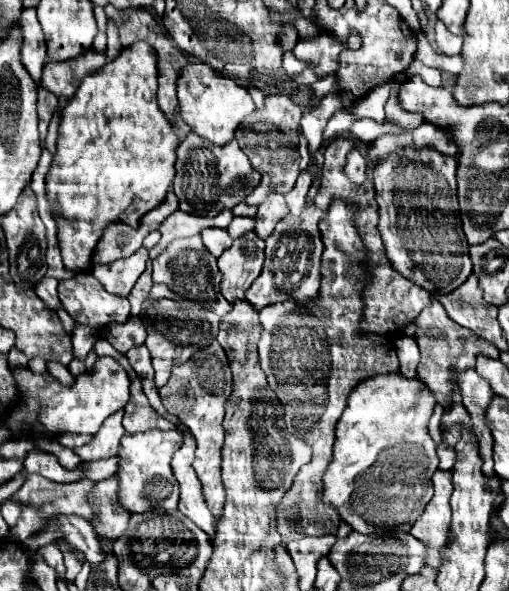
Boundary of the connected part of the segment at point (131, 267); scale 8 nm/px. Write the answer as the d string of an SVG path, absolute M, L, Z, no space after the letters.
M139 248L129 258L121 258L111 264L93 266L93 276L103 284L103 288L107 292L127 298L131 288L135 286L137 278L143 274L147 260L149 260L147 248Z

